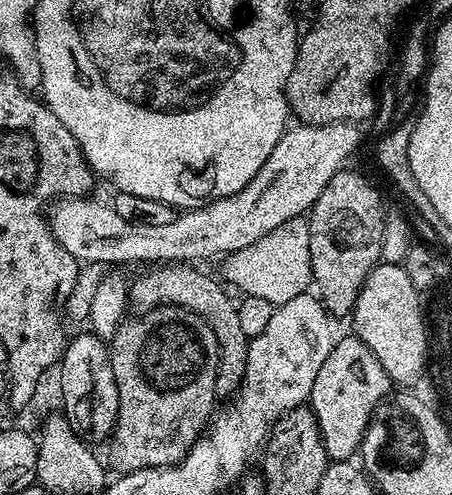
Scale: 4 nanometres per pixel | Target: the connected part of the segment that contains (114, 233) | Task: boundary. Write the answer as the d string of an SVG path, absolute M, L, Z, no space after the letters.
M340 121L339 123L327 123L326 125L306 125L304 123L297 123L293 126L286 128L285 134L279 139L279 143L275 143L275 151L271 151L271 155L267 155L267 163L263 163L263 167L259 167L259 171L255 175L255 179L251 179L251 183L247 183L247 187L243 187L243 191L239 191L230 197L224 197L218 201L212 201L210 205L201 205L197 209L184 210L180 215L176 215L171 223L160 224L158 226L147 226L142 223L131 223L117 215L113 209L112 204L101 201L89 201L88 196L84 197L62 197L52 206L53 214L48 214L47 220L49 222L49 230L53 232L53 237L58 241L63 248L71 251L73 258L79 263L88 263L90 266L98 267L126 267L132 261L149 261L145 263L197 263L200 257L217 257L228 255L233 252L239 251L243 247L250 247L251 244L257 240L262 239L268 232L275 230L281 223L286 223L289 219L295 219L302 215L308 214L313 204L319 199L319 195L323 195L323 187L327 187L327 183L331 183L331 179L336 173L346 164L345 161L357 149L357 144L361 141L361 133L356 124L351 121Z

